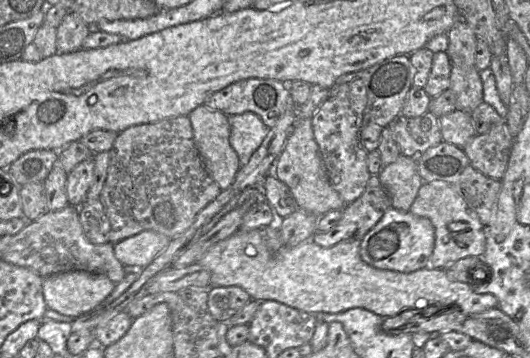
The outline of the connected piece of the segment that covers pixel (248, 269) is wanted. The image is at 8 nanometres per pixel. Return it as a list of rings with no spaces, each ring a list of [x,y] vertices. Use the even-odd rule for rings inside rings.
[[[239,229],[208,249],[197,263],[209,271],[210,288],[238,286],[250,295],[251,300],[259,302],[272,300],[311,314],[340,313],[352,308],[363,308],[387,318],[407,310],[427,310],[431,306],[440,310],[458,308],[466,314],[481,313],[498,307],[498,299],[495,296],[476,293],[467,283],[451,280],[443,269],[428,266],[411,273],[402,273],[370,266],[361,259],[361,240],[347,239],[332,247],[324,248],[309,239],[294,247],[284,245],[272,251],[260,232],[261,229]]]

